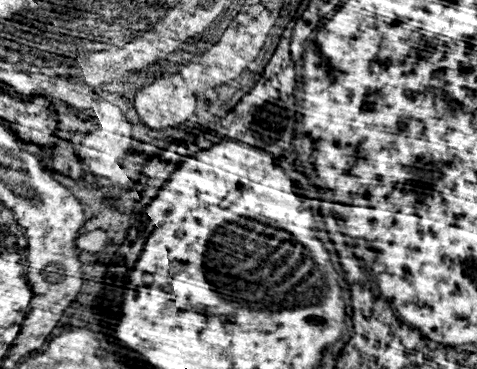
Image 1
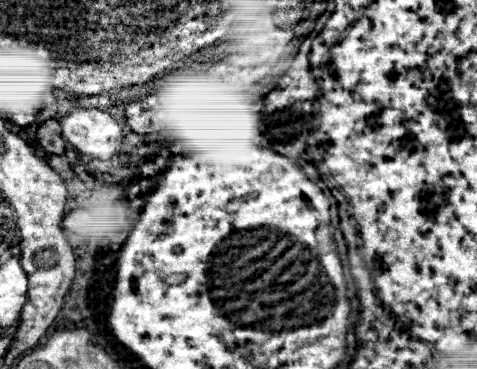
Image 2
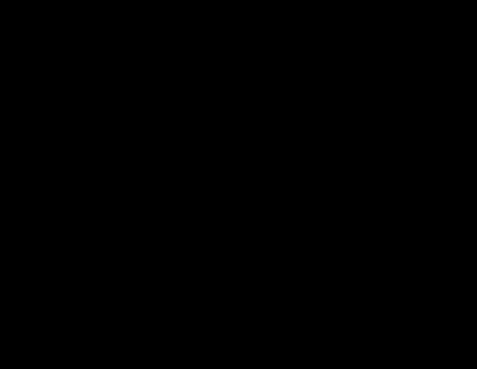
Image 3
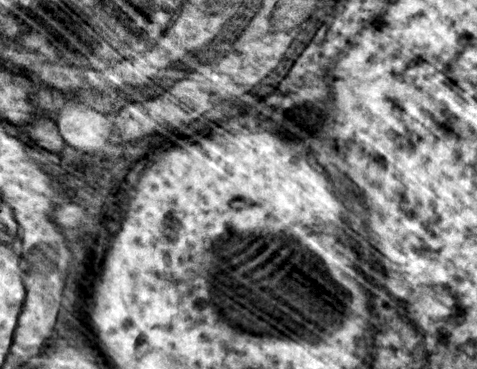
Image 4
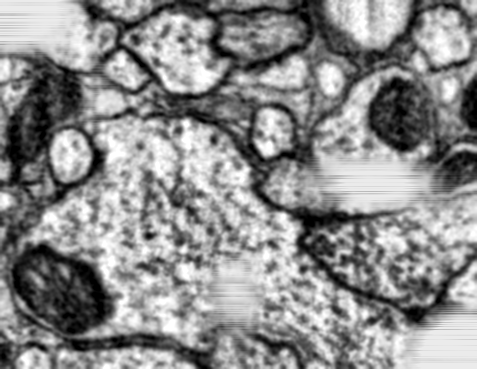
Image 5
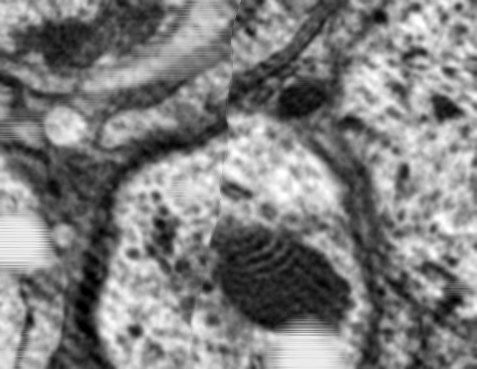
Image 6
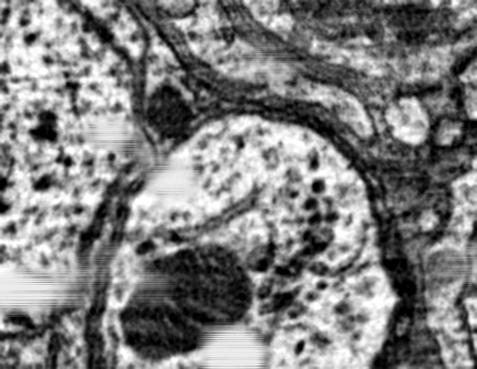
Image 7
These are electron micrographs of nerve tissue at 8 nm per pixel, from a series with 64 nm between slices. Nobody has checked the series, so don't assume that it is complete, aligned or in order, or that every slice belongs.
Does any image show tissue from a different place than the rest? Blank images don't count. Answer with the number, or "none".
5

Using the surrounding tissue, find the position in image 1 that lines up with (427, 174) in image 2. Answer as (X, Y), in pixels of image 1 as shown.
(421, 155)

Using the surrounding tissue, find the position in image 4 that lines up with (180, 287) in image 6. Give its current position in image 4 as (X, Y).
(179, 282)

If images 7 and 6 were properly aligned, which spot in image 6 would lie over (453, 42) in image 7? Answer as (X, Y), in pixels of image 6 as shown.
(17, 61)

